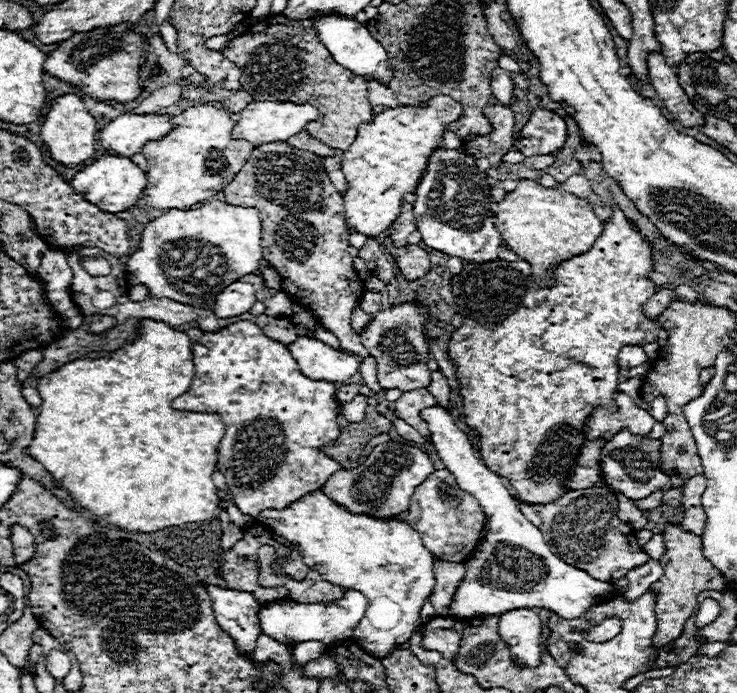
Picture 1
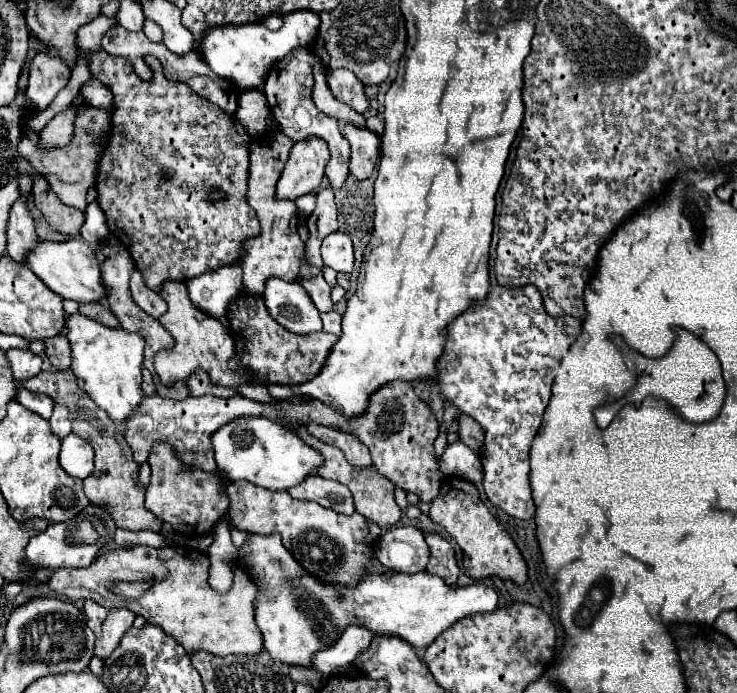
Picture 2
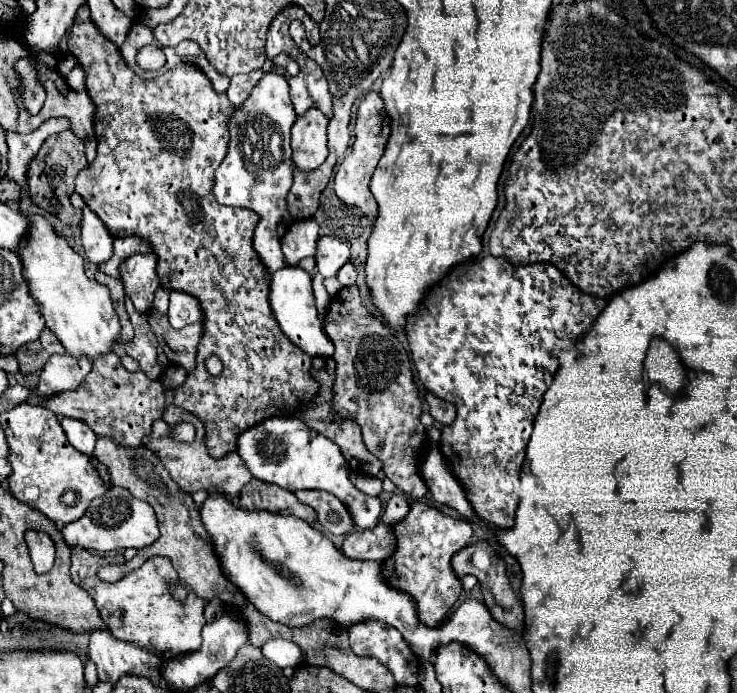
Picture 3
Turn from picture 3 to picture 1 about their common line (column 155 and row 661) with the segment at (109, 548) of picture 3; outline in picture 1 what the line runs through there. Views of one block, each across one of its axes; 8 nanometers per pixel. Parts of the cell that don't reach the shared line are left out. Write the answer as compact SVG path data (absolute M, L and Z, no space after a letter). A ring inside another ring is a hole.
M532 608L508 610L498 620L498 634L510 646L510 658L520 668L536 668L542 662L542 622Z

